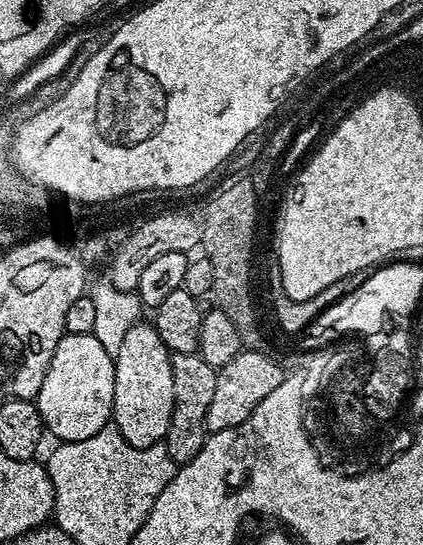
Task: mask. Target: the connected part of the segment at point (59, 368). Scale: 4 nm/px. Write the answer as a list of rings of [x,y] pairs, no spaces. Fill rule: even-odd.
[[[64,332],[63,338],[59,340],[57,343],[57,347],[53,351],[53,357],[51,362],[49,363],[49,367],[45,371],[45,377],[43,382],[41,383],[41,387],[39,388],[39,393],[34,397],[34,402],[36,407],[39,409],[39,414],[41,415],[41,419],[43,420],[44,430],[48,434],[51,433],[56,438],[54,439],[56,442],[65,442],[65,441],[75,441],[75,440],[83,440],[87,439],[91,435],[96,435],[97,431],[101,431],[103,427],[106,425],[112,424],[113,418],[111,416],[111,412],[113,411],[113,387],[115,386],[115,359],[114,356],[105,349],[98,342],[97,338],[93,333],[69,333]]]

